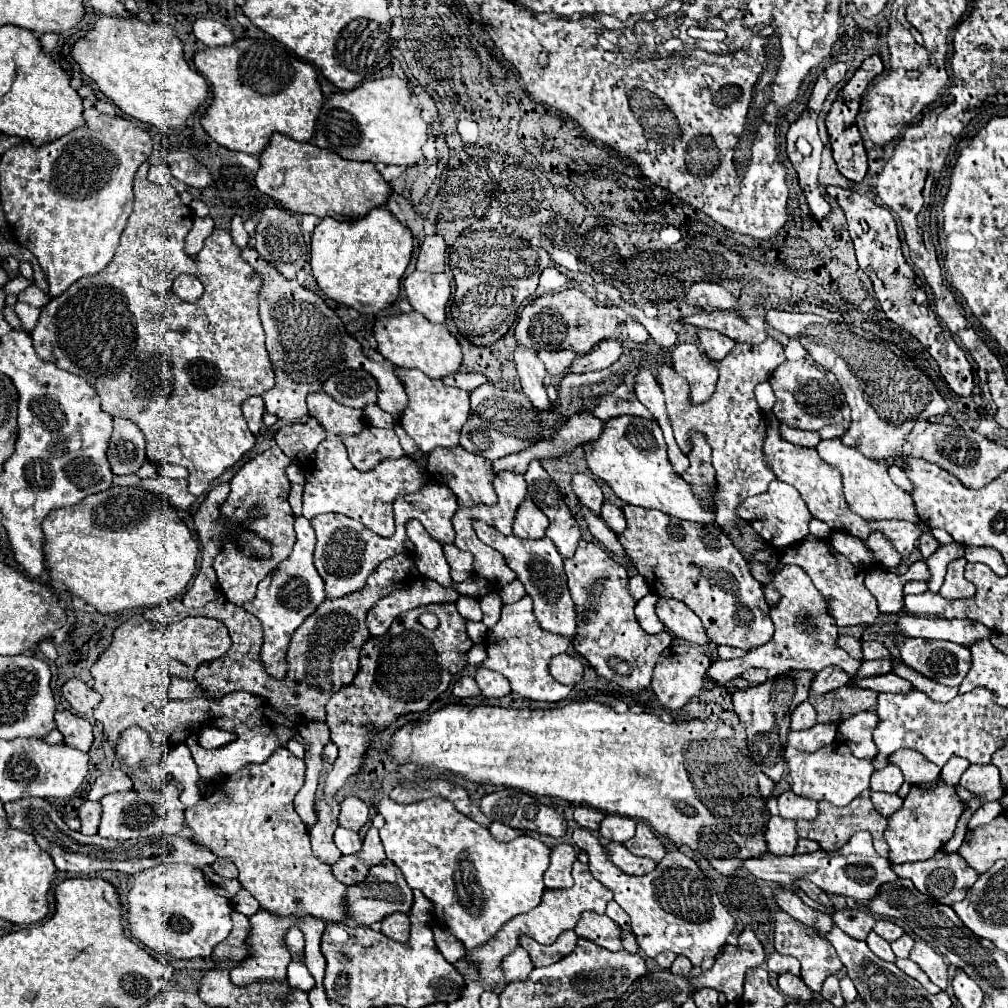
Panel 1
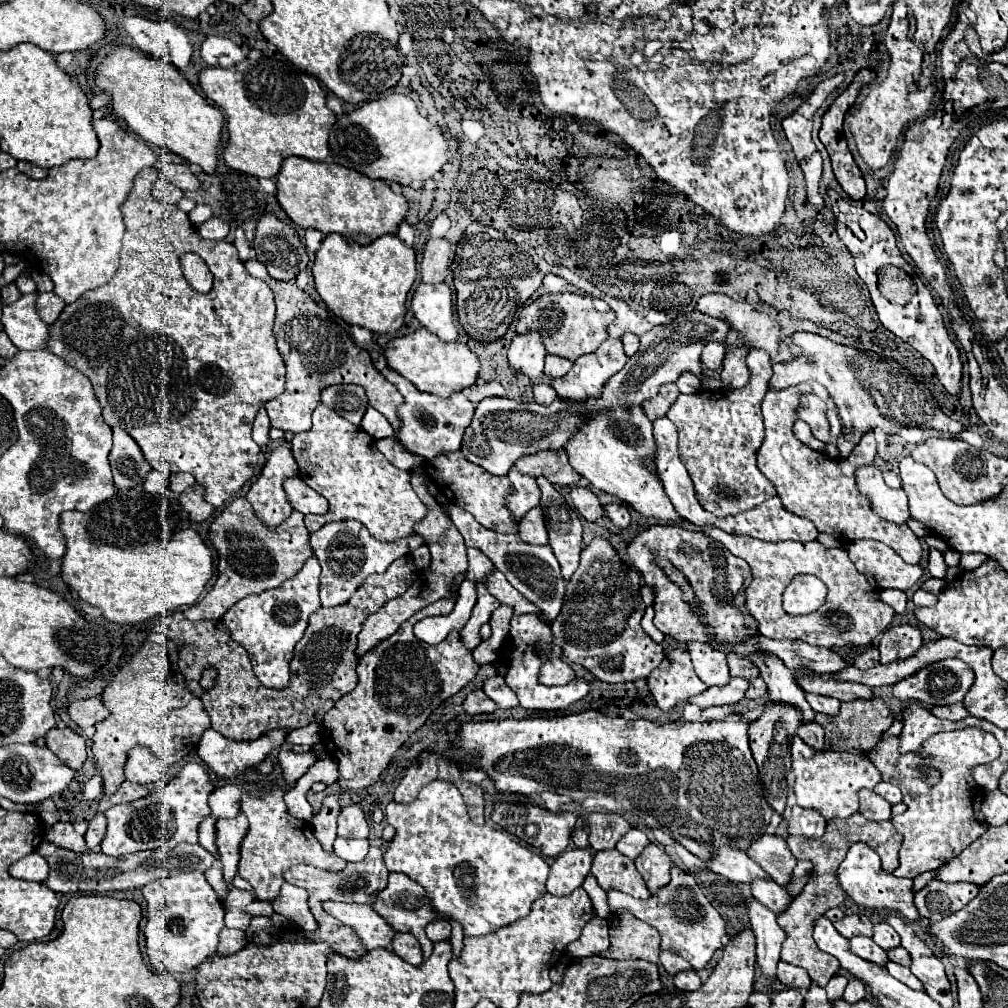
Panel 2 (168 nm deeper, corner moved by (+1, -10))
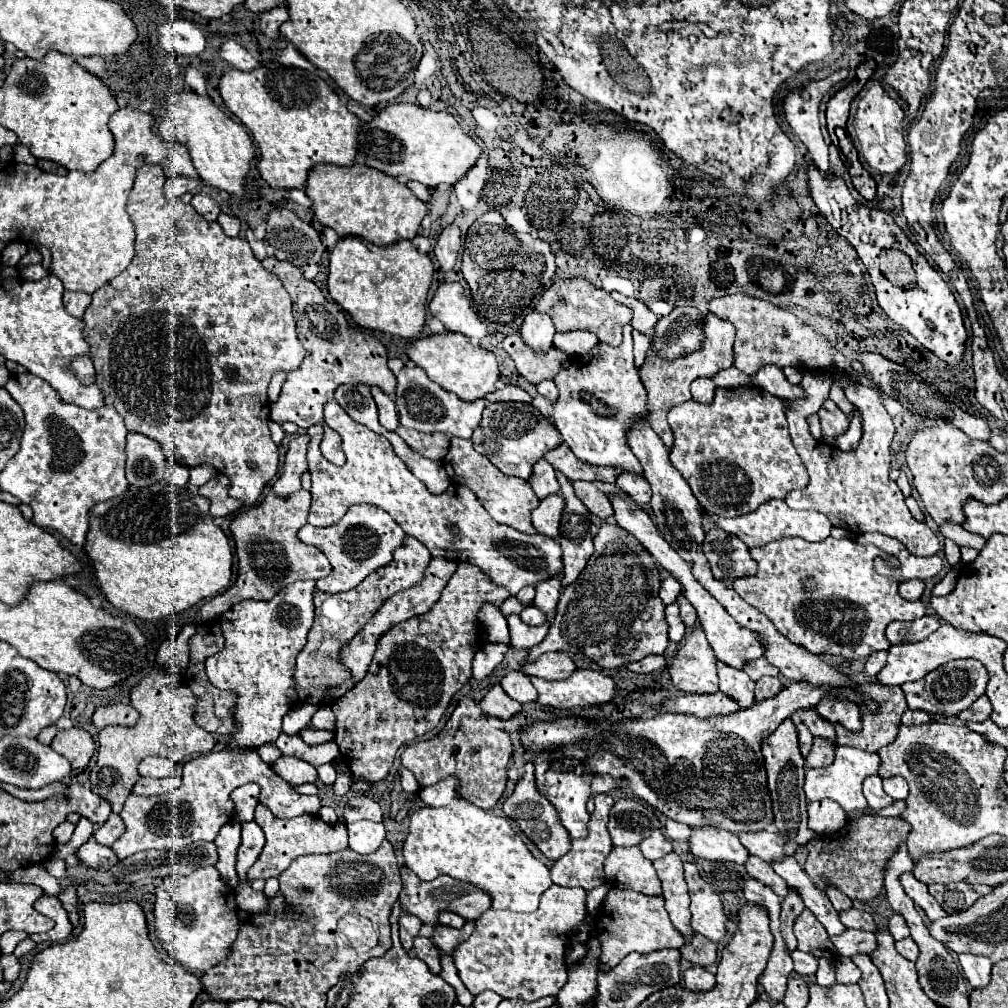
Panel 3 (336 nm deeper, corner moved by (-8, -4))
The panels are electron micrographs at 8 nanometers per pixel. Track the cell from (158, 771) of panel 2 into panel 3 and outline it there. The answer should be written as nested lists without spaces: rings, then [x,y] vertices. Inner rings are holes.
[[[147,757],[139,765],[139,773],[143,777],[169,777],[175,773],[175,765],[165,757]]]

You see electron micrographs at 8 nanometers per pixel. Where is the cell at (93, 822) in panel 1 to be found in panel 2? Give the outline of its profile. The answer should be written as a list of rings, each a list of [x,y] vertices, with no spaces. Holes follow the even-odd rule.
[[[96,813],[92,817],[92,821],[90,821],[90,825],[88,825],[86,835],[84,835],[88,849],[90,851],[98,851],[104,835],[106,835],[106,817],[104,817],[104,813]]]

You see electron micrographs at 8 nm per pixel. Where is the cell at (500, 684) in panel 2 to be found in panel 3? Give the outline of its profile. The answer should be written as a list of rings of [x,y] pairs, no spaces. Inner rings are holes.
[[[511,671],[501,679],[501,687],[505,689],[505,693],[519,701],[519,703],[531,703],[537,701],[537,689],[533,687],[531,679],[521,675],[521,671]]]

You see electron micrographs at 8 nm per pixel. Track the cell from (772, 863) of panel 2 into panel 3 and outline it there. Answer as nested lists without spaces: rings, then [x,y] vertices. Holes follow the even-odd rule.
[[[757,831],[757,833],[737,833],[743,847],[749,851],[749,855],[755,855],[767,863],[773,859],[783,859],[785,851],[785,839],[777,831]]]

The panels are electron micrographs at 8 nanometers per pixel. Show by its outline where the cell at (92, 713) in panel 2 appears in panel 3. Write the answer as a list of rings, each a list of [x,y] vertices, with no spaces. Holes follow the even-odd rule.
[[[115,703],[115,705],[105,705],[99,707],[93,713],[93,725],[97,729],[105,729],[109,725],[123,725],[123,727],[133,727],[133,723],[137,723],[139,713],[135,707],[131,705],[123,705],[123,703]]]

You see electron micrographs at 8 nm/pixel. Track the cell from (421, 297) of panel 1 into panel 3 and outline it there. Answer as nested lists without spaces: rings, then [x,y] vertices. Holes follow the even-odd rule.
[[[441,283],[429,303],[429,311],[449,331],[461,333],[475,343],[489,335],[487,319],[477,315],[473,301],[465,295],[465,289],[459,283]]]

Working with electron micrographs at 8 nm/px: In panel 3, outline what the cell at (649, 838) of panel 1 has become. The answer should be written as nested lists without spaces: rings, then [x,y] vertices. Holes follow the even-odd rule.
[[[669,853],[665,859],[653,861],[653,865],[663,883],[665,909],[669,911],[673,925],[685,937],[685,943],[689,943],[693,939],[695,931],[691,927],[689,893],[687,893],[687,883],[683,879],[683,861],[679,859],[677,853]]]

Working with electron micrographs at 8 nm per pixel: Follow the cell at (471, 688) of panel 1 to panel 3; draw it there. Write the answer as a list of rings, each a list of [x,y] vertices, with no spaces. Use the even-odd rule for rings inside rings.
[[[493,685],[491,691],[481,699],[481,709],[491,715],[491,717],[497,717],[497,719],[511,719],[513,715],[521,713],[523,711],[523,705],[513,701],[503,689],[501,685]]]

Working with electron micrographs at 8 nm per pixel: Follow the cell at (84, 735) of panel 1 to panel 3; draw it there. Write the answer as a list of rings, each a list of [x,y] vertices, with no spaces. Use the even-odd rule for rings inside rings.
[[[79,727],[59,731],[57,737],[53,739],[51,747],[53,747],[53,751],[57,751],[65,759],[69,759],[73,769],[87,767],[87,763],[93,757],[93,751],[95,751],[95,743],[93,743],[91,735],[85,729],[79,729]]]

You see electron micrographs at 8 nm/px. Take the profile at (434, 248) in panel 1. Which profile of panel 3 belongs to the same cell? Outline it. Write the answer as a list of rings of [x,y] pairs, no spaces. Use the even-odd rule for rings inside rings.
[[[457,225],[445,227],[437,239],[437,245],[435,245],[435,257],[439,261],[441,271],[451,271],[455,267],[457,257],[459,257],[459,249],[461,249],[459,227]]]

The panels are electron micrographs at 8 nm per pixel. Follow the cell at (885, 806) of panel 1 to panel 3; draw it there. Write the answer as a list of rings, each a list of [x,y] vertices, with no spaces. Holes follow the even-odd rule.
[[[869,775],[863,783],[863,795],[869,803],[871,809],[881,809],[893,803],[893,799],[889,799],[889,795],[883,791],[881,787],[881,777],[879,775]]]

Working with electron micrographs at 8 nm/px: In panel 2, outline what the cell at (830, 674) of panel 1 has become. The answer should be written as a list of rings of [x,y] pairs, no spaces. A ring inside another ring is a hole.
[[[806,693],[806,701],[810,703],[810,707],[814,711],[826,713],[826,715],[836,715],[840,701],[836,701],[834,697],[826,697],[826,695],[816,695],[816,693]]]

